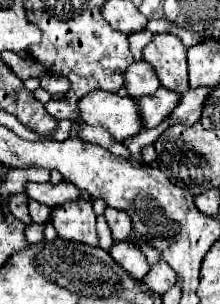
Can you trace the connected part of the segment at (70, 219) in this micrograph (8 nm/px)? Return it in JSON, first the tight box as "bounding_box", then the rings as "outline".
{"bounding_box":[50,199,98,245],"outline":[[[74,199],[58,207],[52,207],[50,221],[62,239],[98,245],[96,215],[92,211],[90,199]]]}

